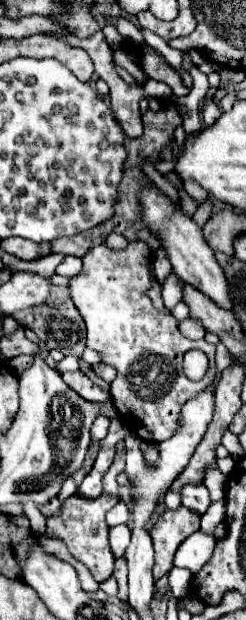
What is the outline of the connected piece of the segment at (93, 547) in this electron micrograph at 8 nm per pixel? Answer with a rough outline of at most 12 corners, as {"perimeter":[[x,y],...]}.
{"perimeter":[[105,492],[71,496],[63,514],[47,518],[47,536],[61,538],[95,582],[113,574]]}

